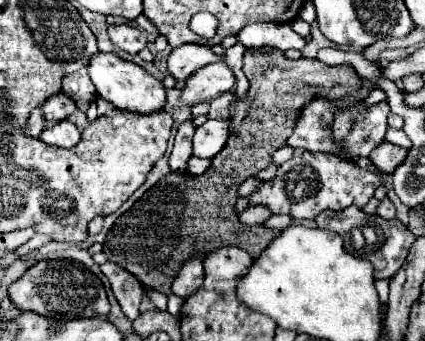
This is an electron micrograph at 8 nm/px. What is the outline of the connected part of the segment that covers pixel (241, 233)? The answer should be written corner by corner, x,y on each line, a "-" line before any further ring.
245,50
243,60
243,72
249,72
249,94
245,100
237,100
231,106
231,126
233,134
227,140
227,146
213,158
213,166
201,174
201,176
179,176
179,174
167,174
163,176
151,190
147,190
141,200
133,204
131,210
127,210
121,218
117,218
115,226
109,230
103,252
107,258
119,266
123,266
127,272
131,272
145,290
157,290
161,294
171,294
171,284
175,276
179,274
181,266
195,254
211,254
225,246
237,246
251,254
251,258
259,258
261,252
269,246
269,242
277,236
275,232
257,226
245,226
239,222
235,214
235,202
237,202
237,188
247,178
255,176
263,168
271,164
271,154
285,144
285,140
291,136
295,122
299,120
303,102
313,102
315,98
323,100
335,100
345,96
347,92
359,88
359,74
353,70
353,66
327,66
315,58
299,58
299,60
287,60
281,50
273,50
271,54
255,54
253,50

